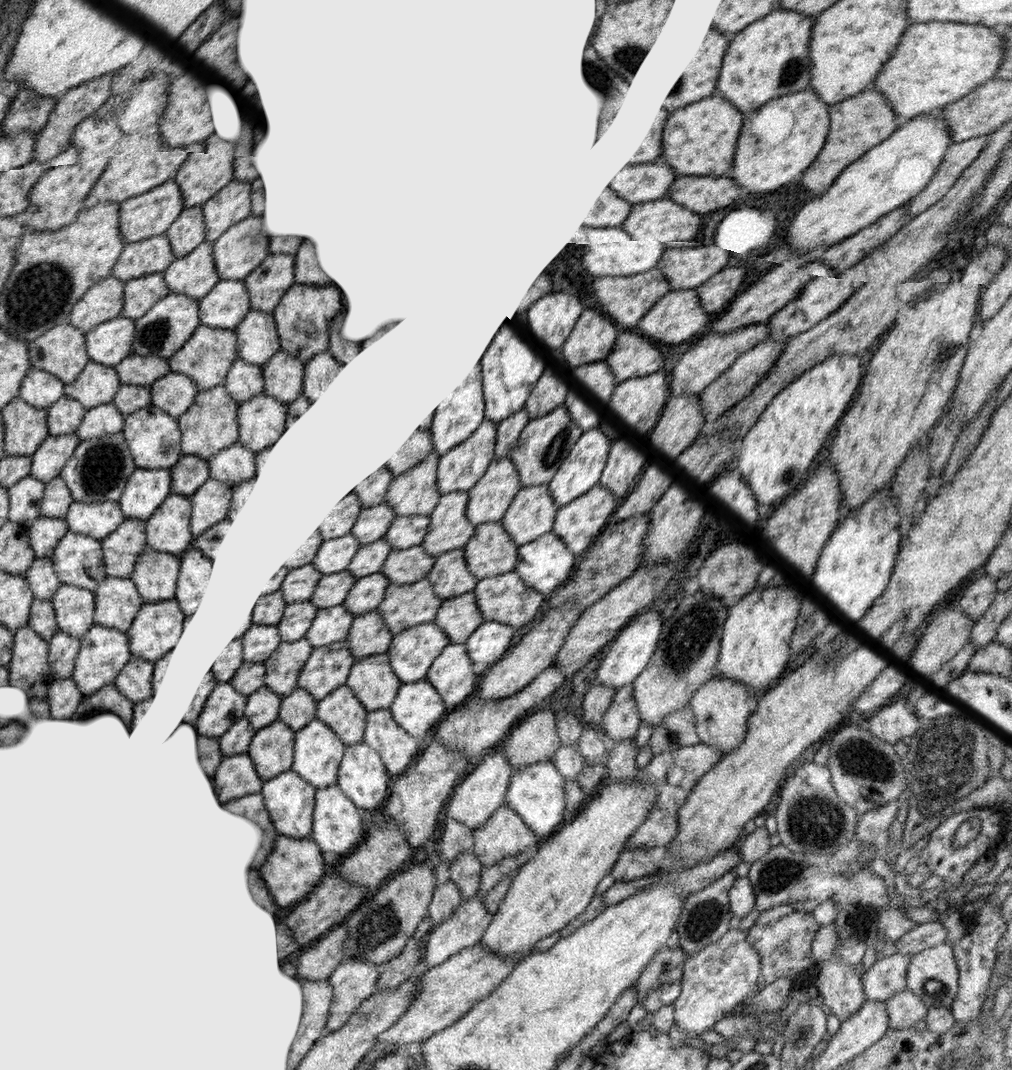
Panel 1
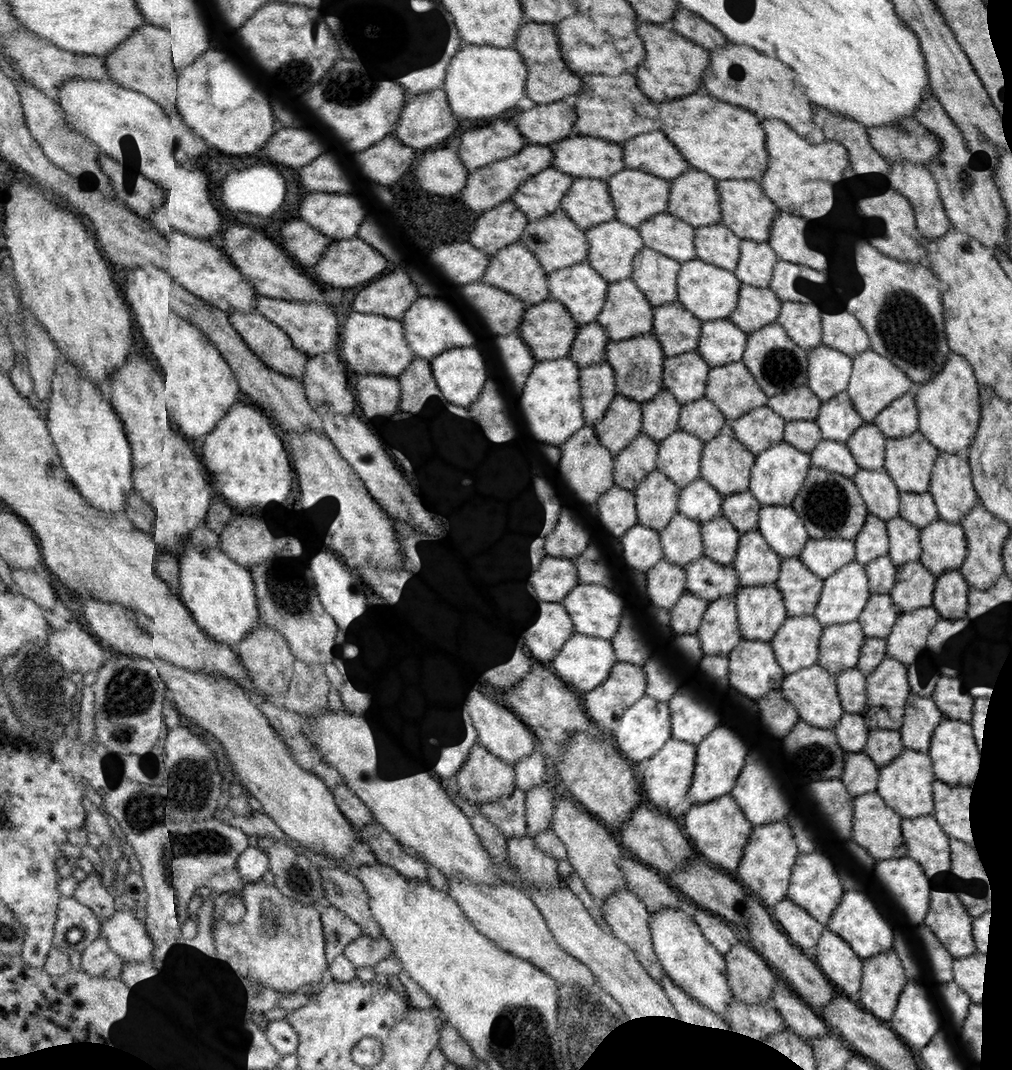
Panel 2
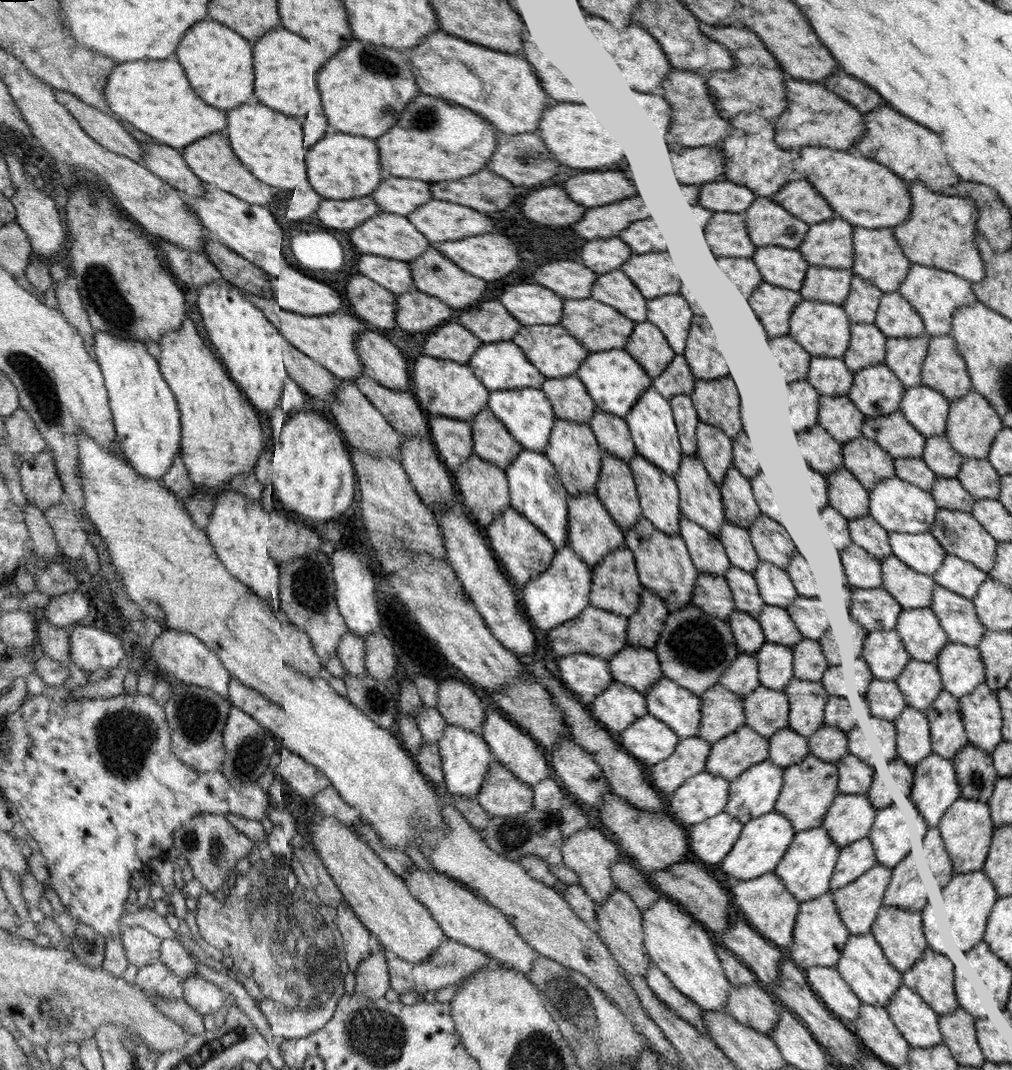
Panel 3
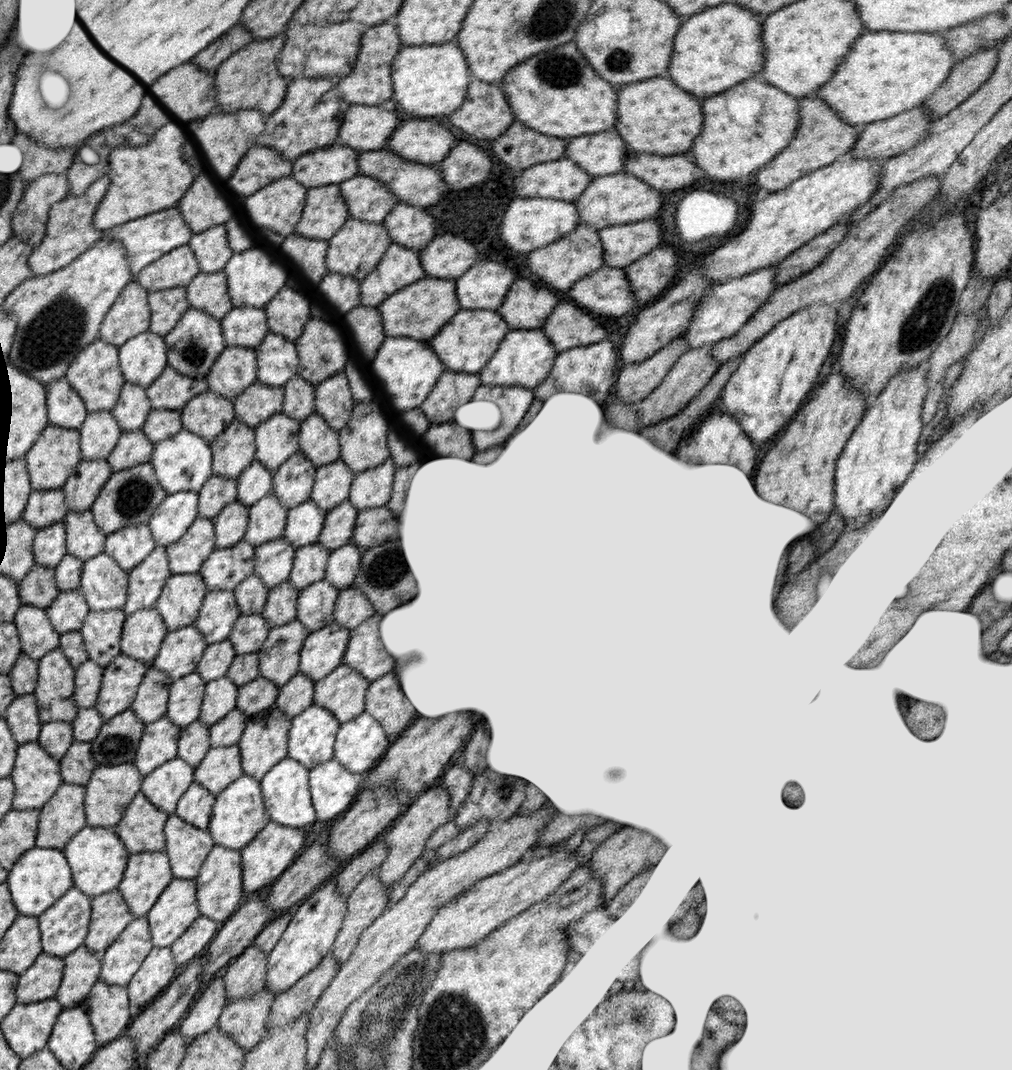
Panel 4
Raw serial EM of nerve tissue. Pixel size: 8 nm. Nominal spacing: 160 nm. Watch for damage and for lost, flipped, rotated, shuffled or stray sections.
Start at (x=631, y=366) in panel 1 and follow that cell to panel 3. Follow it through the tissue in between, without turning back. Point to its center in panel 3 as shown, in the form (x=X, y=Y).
(x=452, y=343)

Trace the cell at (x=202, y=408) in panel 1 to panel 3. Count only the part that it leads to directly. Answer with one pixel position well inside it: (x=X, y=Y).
(x=847, y=497)

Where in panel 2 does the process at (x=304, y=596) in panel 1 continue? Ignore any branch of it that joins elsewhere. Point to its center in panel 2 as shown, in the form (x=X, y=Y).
(x=664, y=582)

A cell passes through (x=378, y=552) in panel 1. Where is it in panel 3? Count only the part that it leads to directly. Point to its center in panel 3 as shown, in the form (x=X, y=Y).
(x=742, y=586)

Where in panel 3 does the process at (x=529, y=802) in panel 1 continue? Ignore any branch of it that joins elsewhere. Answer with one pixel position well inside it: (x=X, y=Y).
(x=465, y=760)

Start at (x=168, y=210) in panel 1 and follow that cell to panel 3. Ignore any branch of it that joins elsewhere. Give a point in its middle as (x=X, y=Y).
(x=937, y=295)

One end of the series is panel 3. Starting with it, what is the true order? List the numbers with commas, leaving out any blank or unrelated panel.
3, 4, 2, 1

